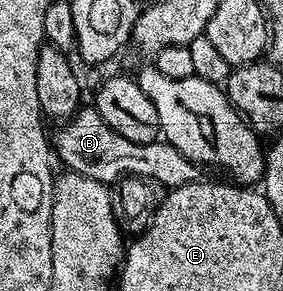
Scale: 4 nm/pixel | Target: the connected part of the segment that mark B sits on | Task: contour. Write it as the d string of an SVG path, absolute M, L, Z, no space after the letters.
M81 106L71 121L65 122L64 127L54 135L54 151L60 154L69 172L85 175L105 185L115 184L125 177L135 177L145 181L155 181L161 188L171 189L187 183L197 182L201 178L201 168L190 162L178 149L169 143L153 141L151 143L135 143L110 129L106 121L96 112L95 106Z

